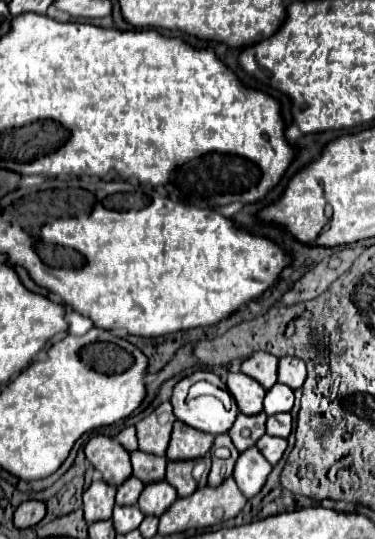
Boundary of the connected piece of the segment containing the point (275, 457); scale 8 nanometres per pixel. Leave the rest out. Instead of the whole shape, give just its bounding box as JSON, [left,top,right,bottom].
[257,435,287,465]

